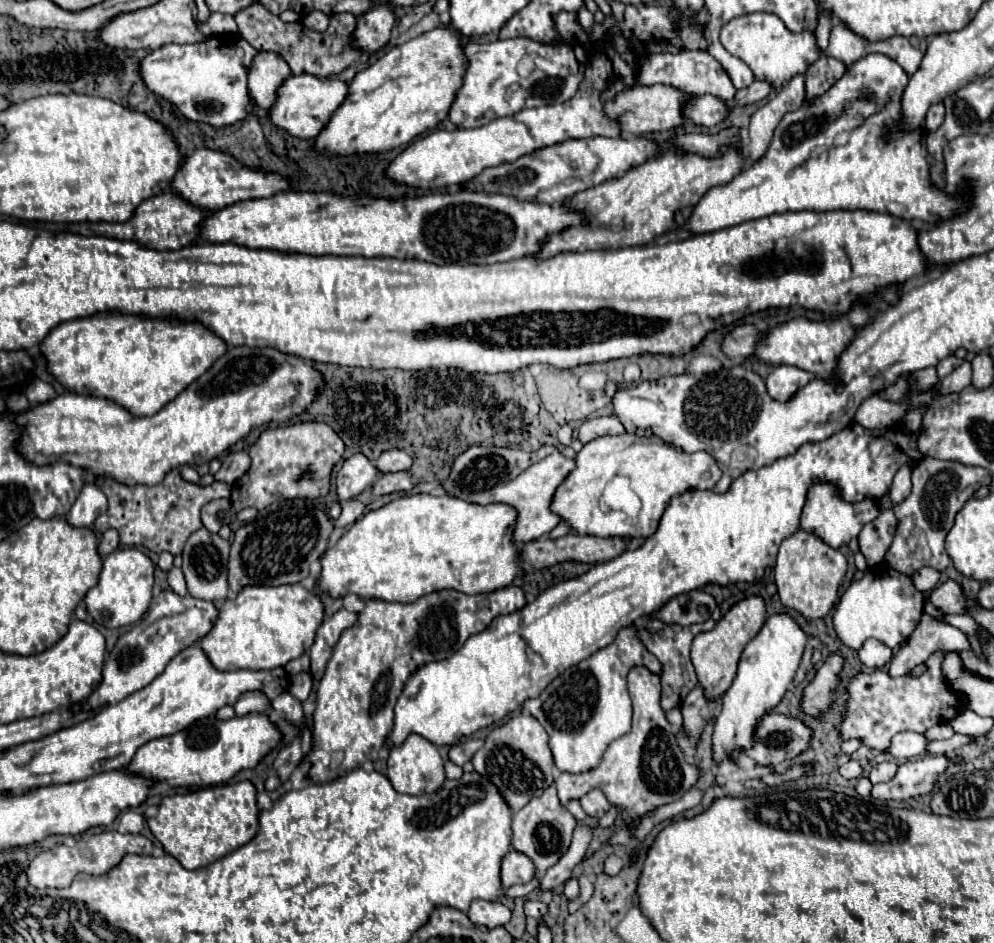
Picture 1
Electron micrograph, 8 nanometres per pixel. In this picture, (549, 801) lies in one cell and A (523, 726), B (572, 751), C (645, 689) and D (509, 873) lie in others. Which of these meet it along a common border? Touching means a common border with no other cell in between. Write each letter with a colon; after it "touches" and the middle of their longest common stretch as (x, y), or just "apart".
A: touches (534, 798)
B: apart
C: touches (557, 797)
D: touches (533, 867)

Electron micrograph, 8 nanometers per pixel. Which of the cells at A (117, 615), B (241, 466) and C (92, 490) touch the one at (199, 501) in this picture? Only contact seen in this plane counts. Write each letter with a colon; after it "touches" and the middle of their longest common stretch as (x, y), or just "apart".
A: touches (128, 546)
B: touches (223, 481)
C: touches (106, 508)

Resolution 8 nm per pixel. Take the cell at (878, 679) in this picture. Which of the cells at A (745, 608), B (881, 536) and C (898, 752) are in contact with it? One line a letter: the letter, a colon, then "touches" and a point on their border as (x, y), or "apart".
A: apart
B: apart
C: touches (903, 731)

